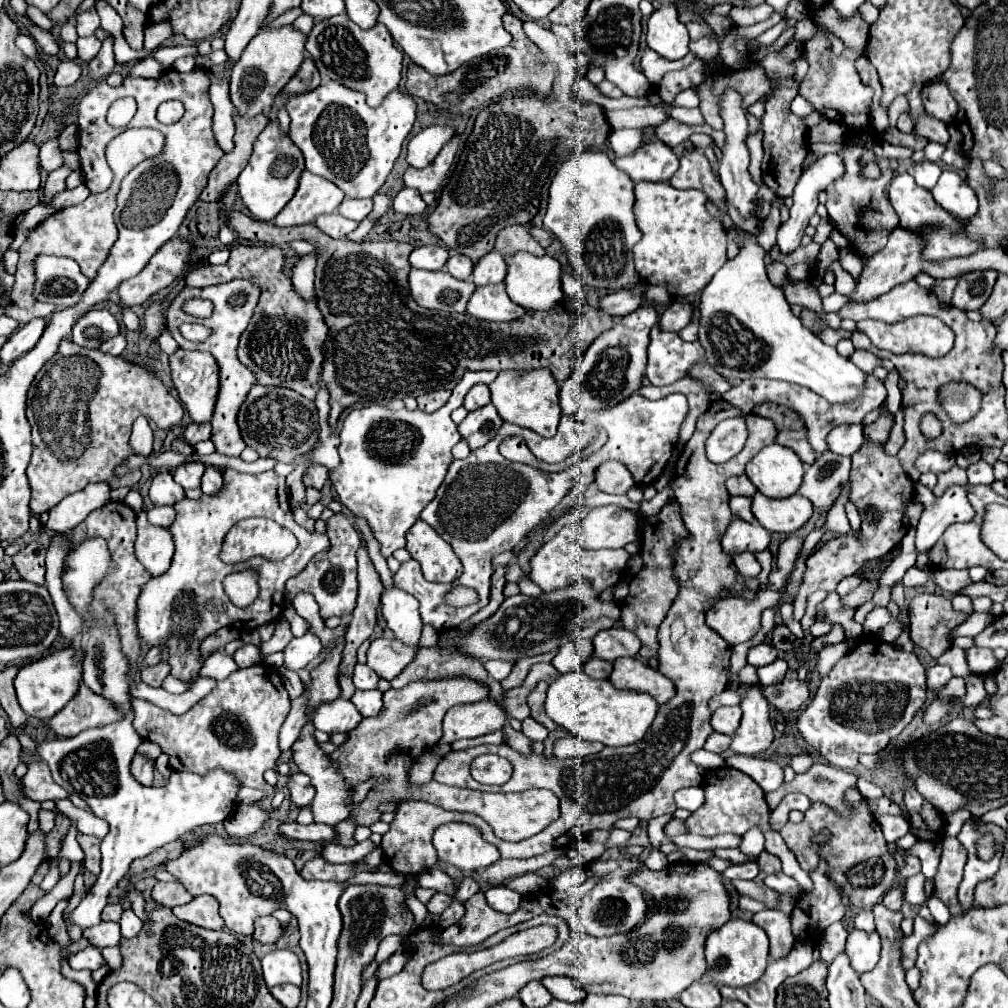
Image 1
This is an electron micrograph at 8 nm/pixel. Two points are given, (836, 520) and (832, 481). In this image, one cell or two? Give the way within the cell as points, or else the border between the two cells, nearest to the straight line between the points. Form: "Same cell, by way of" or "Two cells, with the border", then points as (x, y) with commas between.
Two cells, with the border (828, 513), (832, 508), (833, 504), (835, 503), (835, 501), (837, 500), (838, 496), (840, 495), (842, 488), (847, 483), (849, 483)

